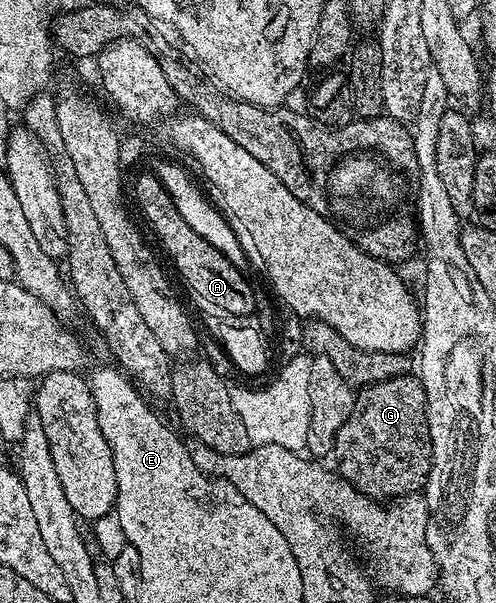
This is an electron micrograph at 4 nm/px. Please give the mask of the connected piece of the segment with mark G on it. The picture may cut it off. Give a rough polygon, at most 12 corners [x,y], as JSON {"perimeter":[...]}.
{"perimeter":[[420,376],[356,394],[336,472],[374,499],[424,490],[433,466]]}

